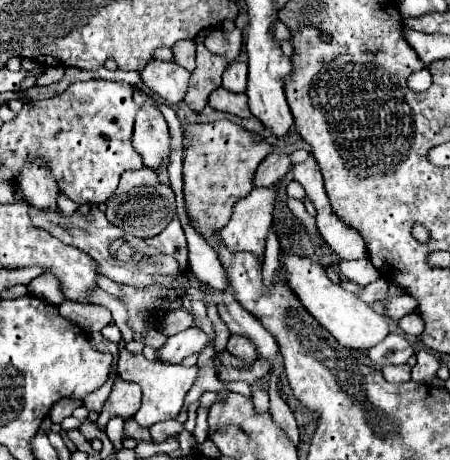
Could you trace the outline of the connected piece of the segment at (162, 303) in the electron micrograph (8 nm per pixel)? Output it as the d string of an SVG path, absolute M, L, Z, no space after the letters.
M155 283L153 287L145 287L141 291L127 285L119 287L123 291L121 301L127 307L127 325L133 329L133 339L153 349L161 349L167 341L167 335L155 319L159 319L159 315L167 311L169 305L177 299L175 291L161 287L161 283Z

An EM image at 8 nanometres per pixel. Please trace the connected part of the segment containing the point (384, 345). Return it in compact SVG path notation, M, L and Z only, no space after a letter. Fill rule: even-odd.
M393 333L387 335L379 345L367 351L367 359L375 367L403 365L409 361L411 355L413 355L413 347L409 345L409 341L403 335L393 335Z

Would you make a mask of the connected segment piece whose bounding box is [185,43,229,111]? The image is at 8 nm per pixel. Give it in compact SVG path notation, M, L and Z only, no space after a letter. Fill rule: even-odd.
M197 43L197 67L191 73L189 89L185 95L185 103L193 111L201 111L207 105L207 99L211 91L221 87L221 75L227 69L229 61L213 55L203 47L203 43Z

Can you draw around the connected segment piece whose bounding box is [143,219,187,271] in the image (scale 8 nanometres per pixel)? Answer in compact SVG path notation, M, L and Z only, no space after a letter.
M173 219L159 235L143 239L143 241L161 253L173 255L173 259L177 259L181 271L187 269L187 241L185 241L185 233L181 229L181 223L177 219Z

